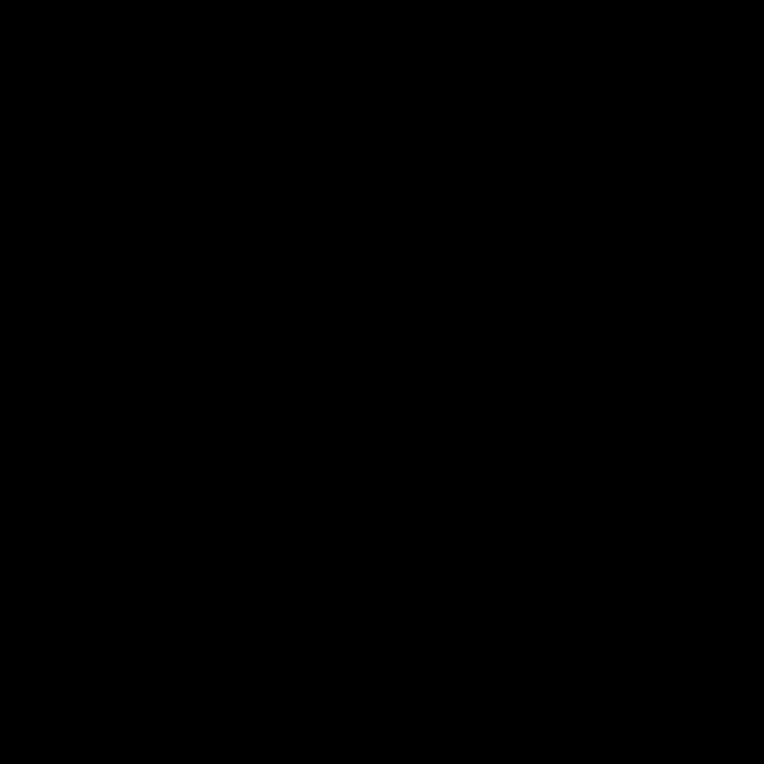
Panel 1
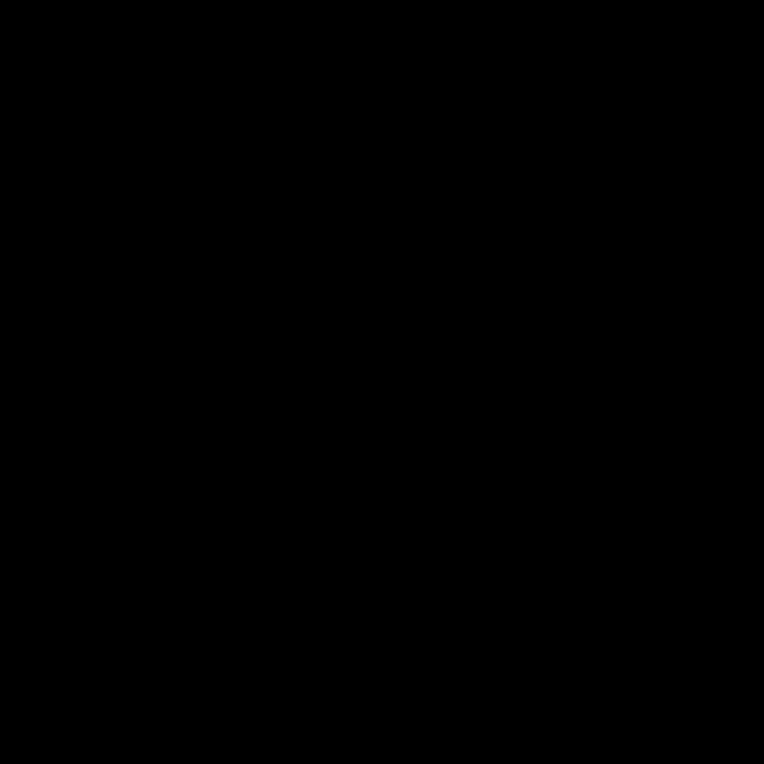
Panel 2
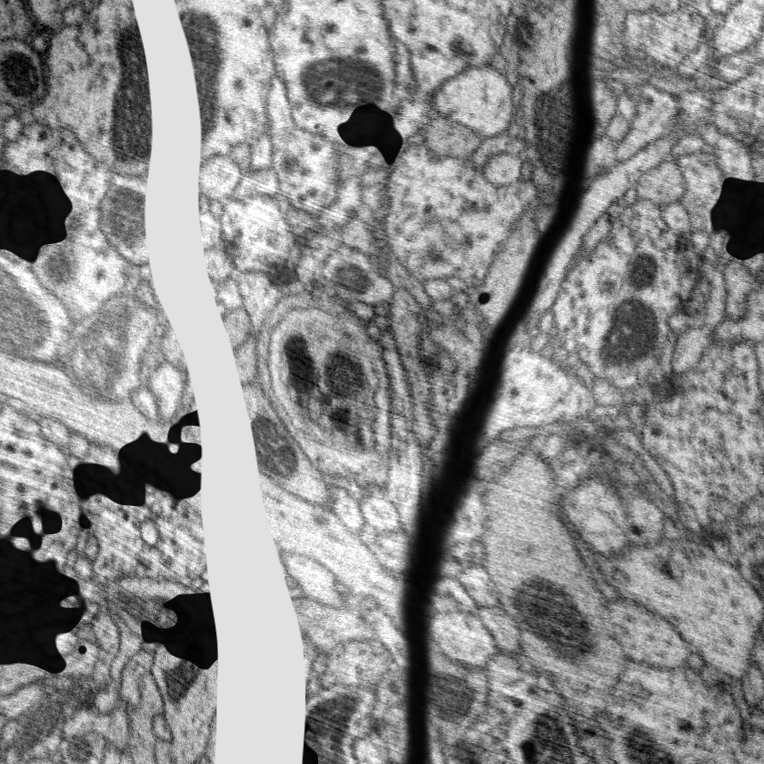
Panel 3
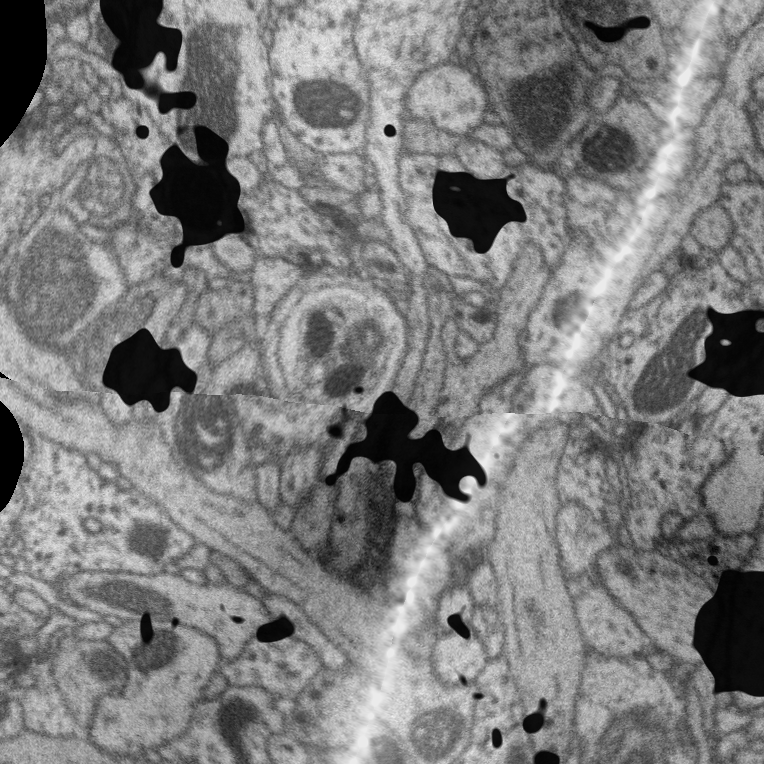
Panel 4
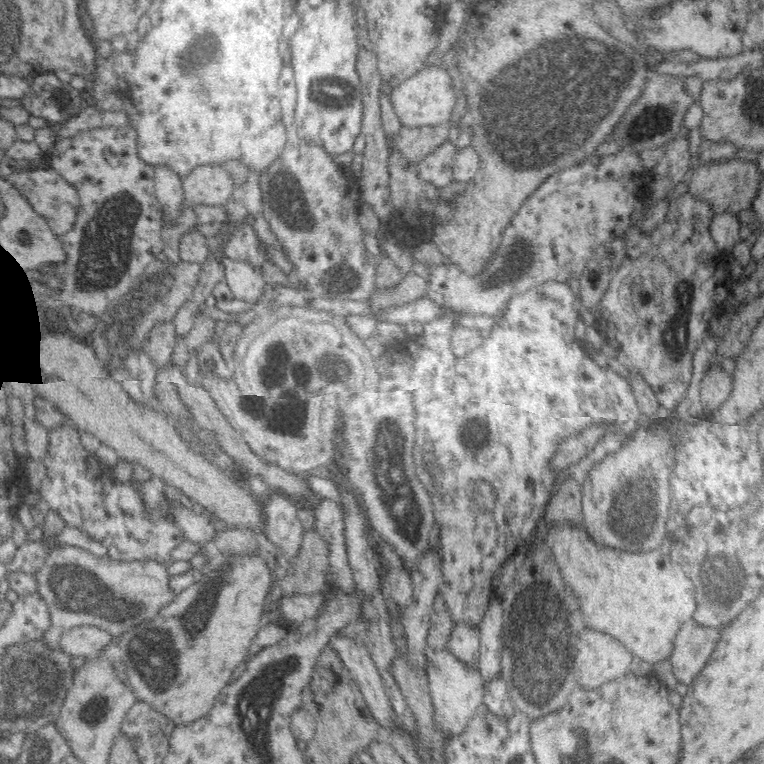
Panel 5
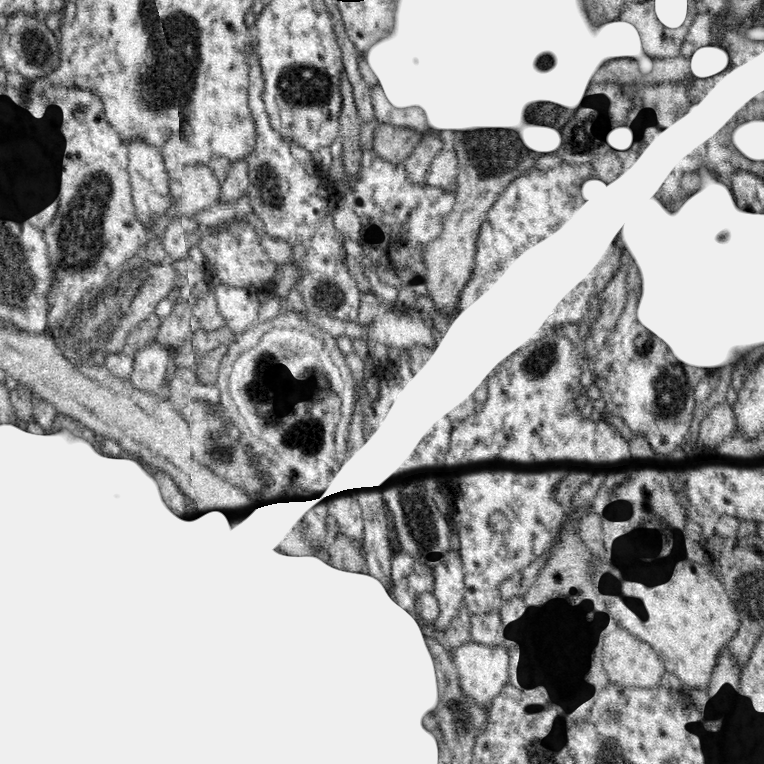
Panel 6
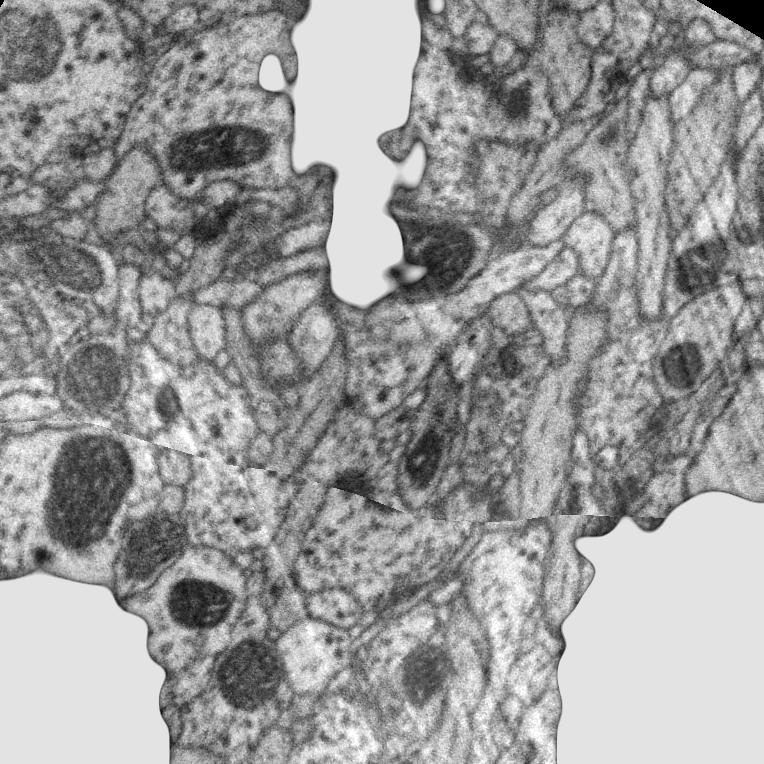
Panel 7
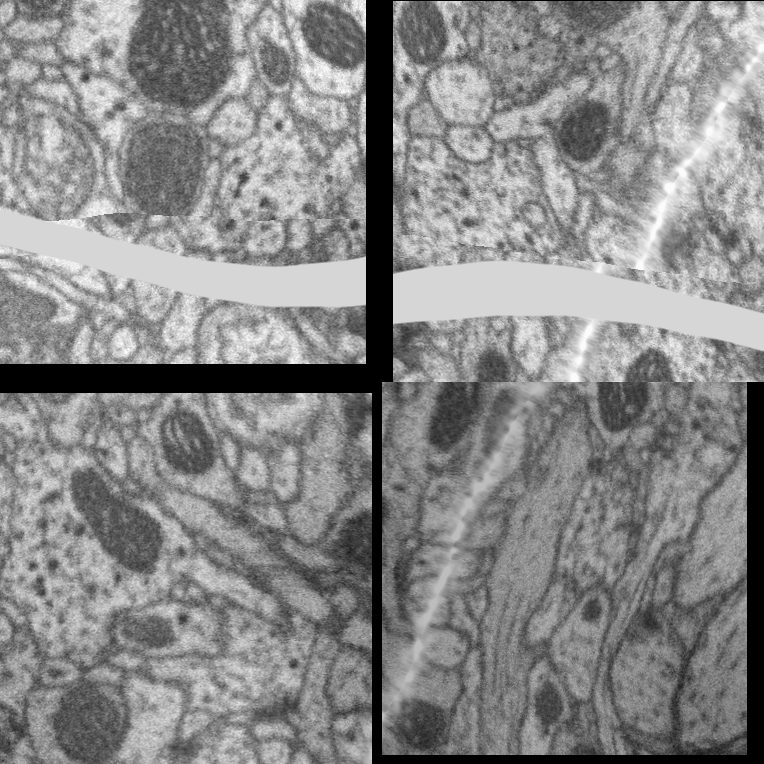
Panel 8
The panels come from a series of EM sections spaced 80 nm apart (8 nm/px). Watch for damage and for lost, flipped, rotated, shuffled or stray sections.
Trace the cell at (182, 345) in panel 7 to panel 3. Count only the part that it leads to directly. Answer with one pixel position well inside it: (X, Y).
(215, 264)

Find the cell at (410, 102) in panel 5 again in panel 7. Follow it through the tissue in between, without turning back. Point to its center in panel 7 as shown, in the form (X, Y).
(312, 650)

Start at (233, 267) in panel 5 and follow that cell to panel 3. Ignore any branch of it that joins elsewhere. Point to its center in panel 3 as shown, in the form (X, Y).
(257, 293)

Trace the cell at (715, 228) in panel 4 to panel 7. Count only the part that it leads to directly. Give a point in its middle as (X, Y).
(526, 677)

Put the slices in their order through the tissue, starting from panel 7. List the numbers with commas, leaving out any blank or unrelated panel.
7, 8, 4, 3, 6, 5

